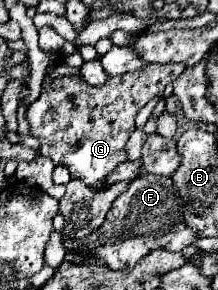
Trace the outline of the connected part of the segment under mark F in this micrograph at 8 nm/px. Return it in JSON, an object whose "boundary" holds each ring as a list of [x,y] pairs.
{"boundary":[[[144,173],[138,179],[134,179],[128,191],[124,191],[112,203],[112,209],[108,211],[104,225],[86,239],[66,239],[61,224],[61,213],[54,217],[53,226],[56,231],[62,233],[63,243],[68,251],[78,251],[92,259],[104,259],[108,261],[110,269],[130,271],[144,255],[162,245],[168,245],[168,251],[182,251],[184,247],[200,239],[198,231],[186,227],[183,208],[184,202],[170,177]]]}

